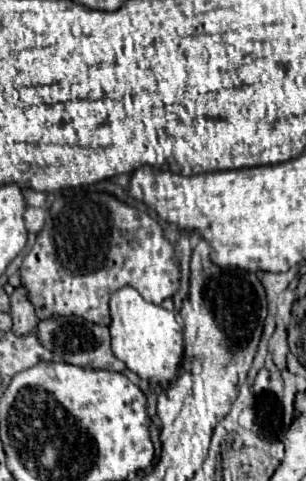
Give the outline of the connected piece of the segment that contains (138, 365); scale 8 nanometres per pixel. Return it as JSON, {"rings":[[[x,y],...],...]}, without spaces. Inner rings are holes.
{"rings":[[[129,286],[117,290],[111,296],[109,314],[113,354],[143,380],[157,384],[173,382],[183,360],[183,328],[175,320],[175,314],[143,300],[143,296]]]}

